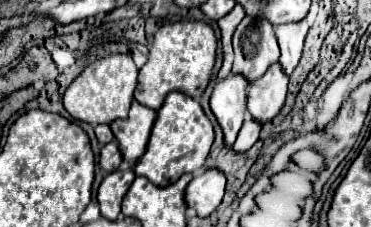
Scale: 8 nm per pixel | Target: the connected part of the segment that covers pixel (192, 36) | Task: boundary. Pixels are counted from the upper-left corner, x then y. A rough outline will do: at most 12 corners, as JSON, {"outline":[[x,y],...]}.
{"outline":[[206,21],[162,25],[138,73],[136,101],[200,99],[218,39]]}

